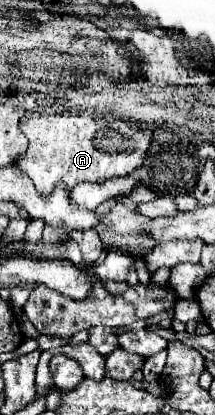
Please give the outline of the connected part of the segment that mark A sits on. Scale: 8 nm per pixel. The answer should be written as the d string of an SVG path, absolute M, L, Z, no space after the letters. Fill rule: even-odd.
M58 112L58 114L46 114L46 116L30 116L22 118L20 122L22 134L28 138L28 152L18 158L18 168L24 170L32 180L40 194L50 194L58 182L64 182L68 188L76 186L78 182L104 182L108 178L126 176L134 168L142 164L144 152L148 150L152 136L146 130L140 130L136 122L124 122L118 118L100 118L84 112Z

